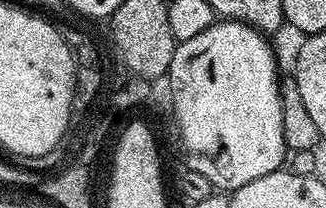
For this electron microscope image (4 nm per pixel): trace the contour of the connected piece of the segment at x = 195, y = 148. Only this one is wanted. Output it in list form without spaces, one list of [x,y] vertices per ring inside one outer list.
[[[218,20],[214,22],[207,32],[199,32],[199,36],[191,36],[191,40],[180,43],[174,52],[174,59],[171,60],[167,80],[173,89],[172,117],[177,117],[177,130],[181,133],[181,142],[186,146],[184,165],[190,170],[199,172],[211,180],[211,184],[218,191],[232,192],[243,184],[251,184],[251,180],[259,180],[259,176],[267,176],[271,172],[282,169],[281,162],[287,158],[287,147],[283,136],[283,116],[281,115],[281,82],[277,78],[277,58],[269,47],[270,39],[253,26],[246,22],[234,22],[232,20]]]

